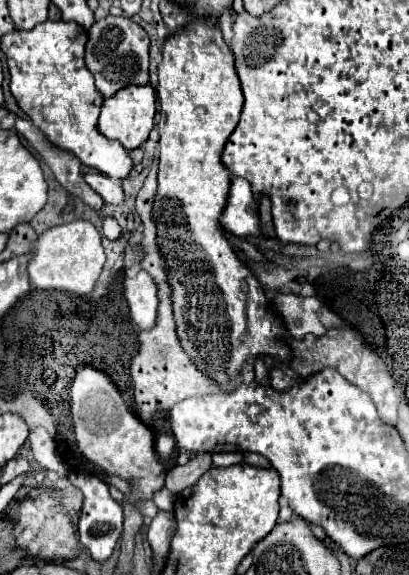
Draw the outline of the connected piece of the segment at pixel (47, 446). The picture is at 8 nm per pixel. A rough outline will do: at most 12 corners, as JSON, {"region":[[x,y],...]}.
{"region":[[42,427],[28,443],[42,469],[64,473],[56,445]]}

